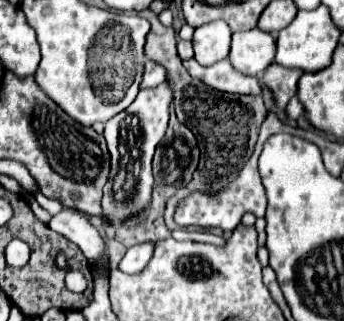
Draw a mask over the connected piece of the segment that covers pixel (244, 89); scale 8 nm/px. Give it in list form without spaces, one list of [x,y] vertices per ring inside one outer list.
[[[187,59],[183,61],[183,67],[187,69],[191,77],[223,93],[235,93],[235,95],[261,95],[263,93],[257,77],[241,75],[237,69],[233,69],[231,63],[215,63],[211,67],[203,67],[195,59]]]

